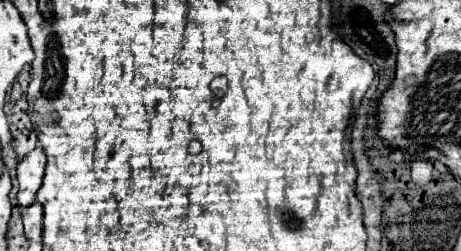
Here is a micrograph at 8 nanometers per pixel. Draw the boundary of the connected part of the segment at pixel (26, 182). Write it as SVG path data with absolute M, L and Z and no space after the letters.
M40 146L20 160L18 164L18 182L20 182L18 204L20 206L28 206L36 202L36 192L42 186L42 178L44 178L44 164L46 164L46 154Z

